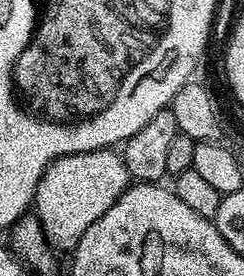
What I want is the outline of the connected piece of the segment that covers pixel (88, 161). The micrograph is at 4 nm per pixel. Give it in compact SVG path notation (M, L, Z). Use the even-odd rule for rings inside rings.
M114 148L68 154L49 164L38 183L32 212L38 217L46 240L55 253L73 253L84 230L88 230L96 218L103 216L108 206L112 206L131 183L130 171Z

